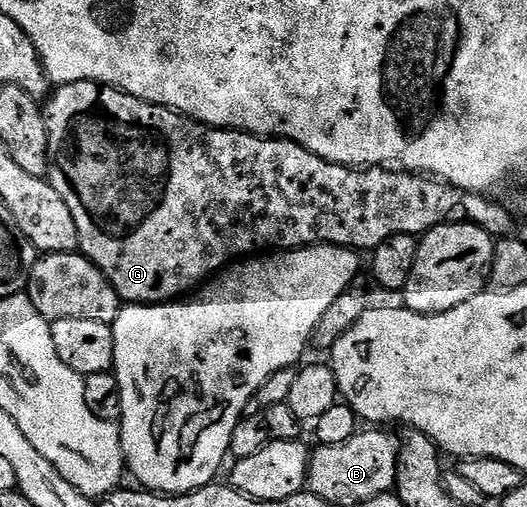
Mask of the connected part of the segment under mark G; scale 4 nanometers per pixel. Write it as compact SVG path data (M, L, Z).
M78 80L72 84L58 85L50 93L47 102L45 115L51 155L49 182L53 190L61 194L65 206L69 206L69 214L73 214L73 222L77 222L79 252L102 270L105 278L113 286L113 290L117 290L120 301L127 304L166 304L178 301L190 293L187 292L190 288L198 289L200 285L210 281L232 262L251 258L256 254L267 254L272 250L309 248L312 244L332 244L338 248L352 250L364 250L363 248L373 250L381 246L381 242L385 242L390 236L419 238L430 228L448 223L454 217L451 215L462 206L465 200L464 193L459 189L426 174L396 170L391 166L347 168L344 164L334 164L305 150L292 140L255 136L252 132L237 132L234 128L215 128L212 124L203 124L199 120L192 120L189 116L182 116L172 108L130 96L128 92L123 92L119 88L95 84L91 80Z

